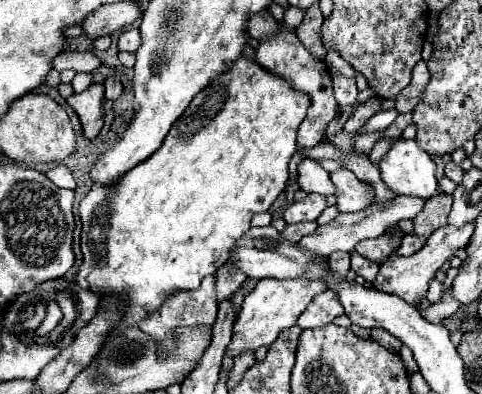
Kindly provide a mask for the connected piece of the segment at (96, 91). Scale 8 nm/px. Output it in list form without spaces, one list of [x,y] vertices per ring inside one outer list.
[[[93,83],[87,91],[71,95],[67,99],[67,105],[77,113],[81,127],[83,127],[83,135],[87,141],[95,139],[103,127],[103,95],[105,87],[101,83]]]

